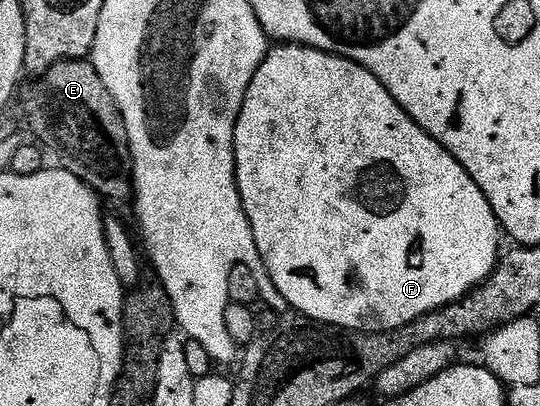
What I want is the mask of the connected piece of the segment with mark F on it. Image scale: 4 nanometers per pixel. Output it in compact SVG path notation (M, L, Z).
M277 44L270 49L249 85L243 108L239 112L236 160L241 202L245 205L245 215L253 229L253 239L257 251L261 253L262 262L292 309L298 310L297 314L310 322L320 322L341 331L386 334L457 302L470 290L477 289L497 269L499 223L479 184L475 184L461 161L447 147L436 142L427 131L419 128L419 124L415 124L395 96L391 96L391 92L387 92L387 88L383 88L381 81L371 76L367 68L340 58L338 54L292 44Z

